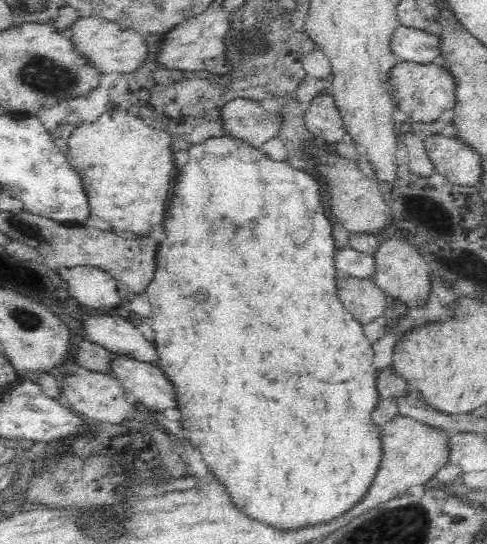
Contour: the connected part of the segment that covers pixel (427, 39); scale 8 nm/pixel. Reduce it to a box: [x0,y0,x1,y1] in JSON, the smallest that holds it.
[390,25,440,64]

